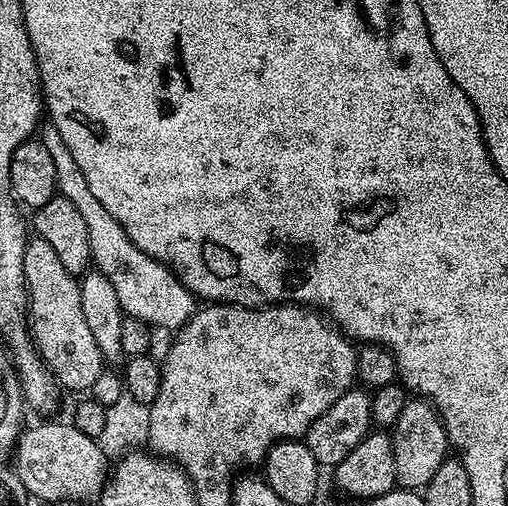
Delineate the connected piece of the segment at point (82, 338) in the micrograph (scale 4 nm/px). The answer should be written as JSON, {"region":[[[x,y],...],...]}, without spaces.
{"region":[[[35,236],[27,240],[24,251],[24,275],[28,298],[28,328],[32,334],[34,348],[42,356],[55,382],[66,389],[93,390],[96,379],[100,379],[104,358],[92,331],[84,320],[84,307],[80,307],[80,281],[60,263],[56,251]]]}

